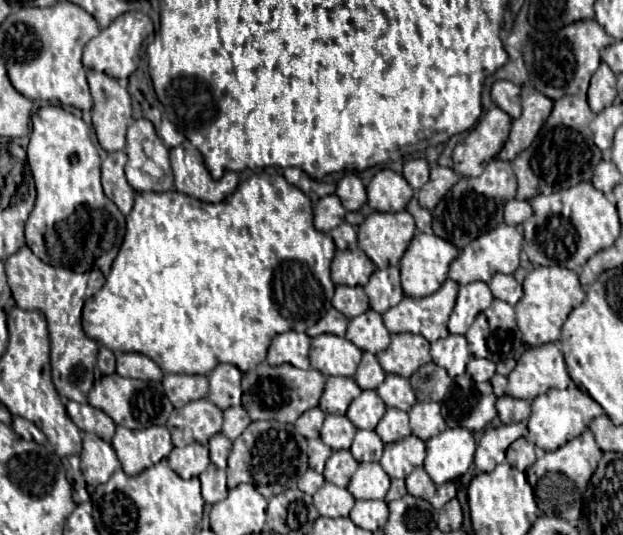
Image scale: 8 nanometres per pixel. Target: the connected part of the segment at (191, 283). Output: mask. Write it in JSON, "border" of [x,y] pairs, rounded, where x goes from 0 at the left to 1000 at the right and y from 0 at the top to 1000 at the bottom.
{"border":[[[416,323],[403,327],[400,335],[387,338],[377,361],[364,368],[364,383],[358,379],[326,379],[313,368],[303,368],[287,357],[265,357],[265,361],[220,361],[220,379],[213,383],[213,394],[204,402],[204,436],[197,447],[197,458],[191,465],[191,477],[181,488],[178,510],[162,536],[159,548],[152,548],[133,578],[133,619],[140,630],[146,630],[156,641],[165,641],[178,656],[220,656],[236,667],[242,667],[262,693],[268,697],[300,697],[300,701],[332,701],[339,690],[345,690],[348,679],[371,679],[384,686],[387,693],[409,690],[409,682],[422,679],[429,667],[429,649],[435,634],[448,622],[457,619],[490,619],[518,585],[531,578],[531,559],[535,559],[535,525],[528,518],[528,495],[531,480],[538,473],[538,458],[531,443],[522,436],[512,436],[502,424],[502,394],[499,394],[499,372],[474,346],[461,342],[454,327],[432,327],[432,323]]]}

